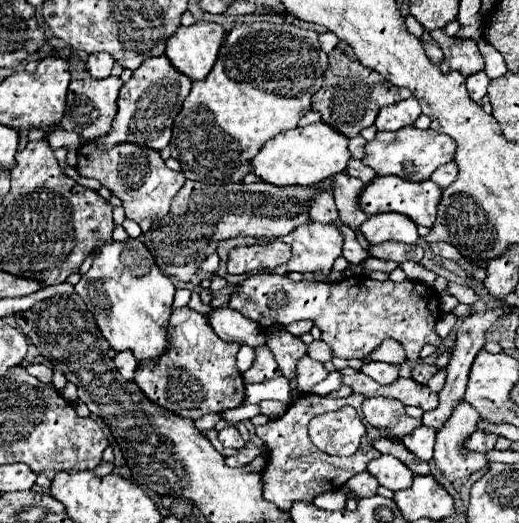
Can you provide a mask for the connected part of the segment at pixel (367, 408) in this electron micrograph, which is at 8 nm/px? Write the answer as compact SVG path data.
M381 395L365 399L363 415L373 427L389 431L393 439L401 439L421 425L421 421L405 415L405 405L401 405L401 401L393 401L391 397Z

